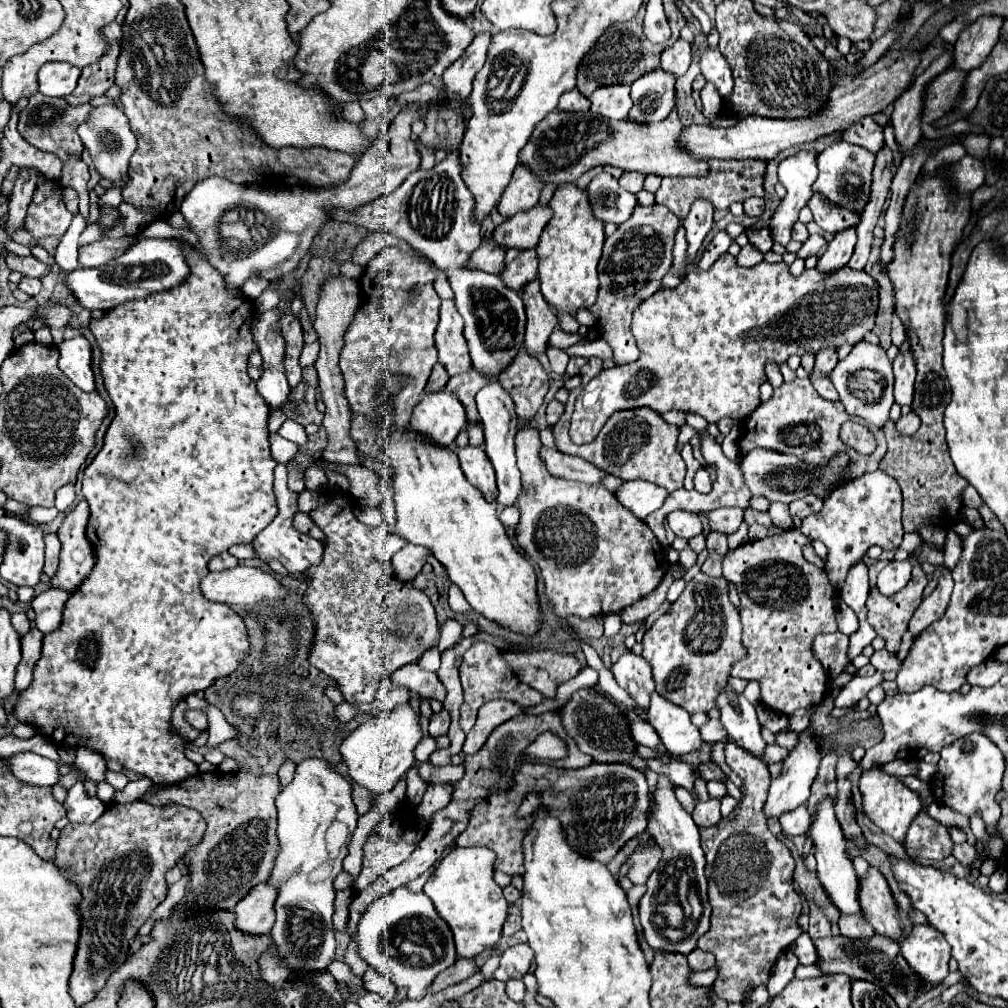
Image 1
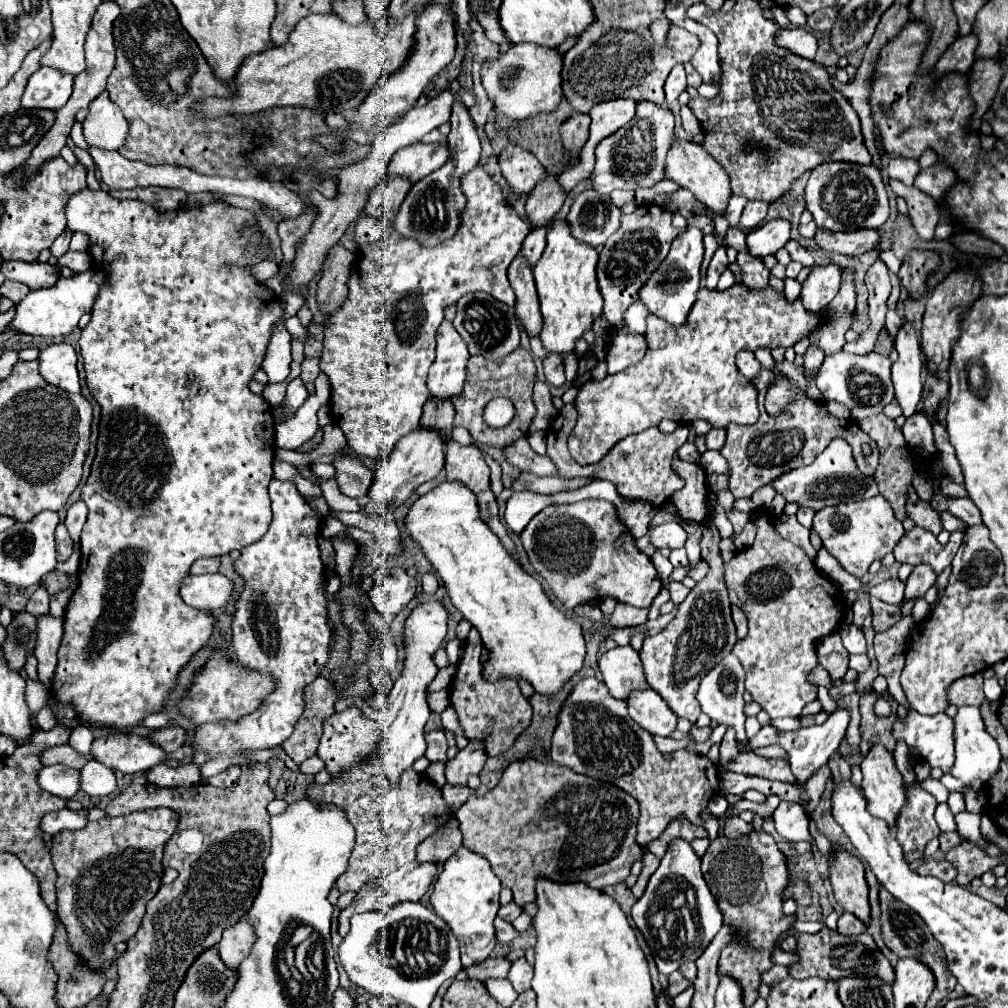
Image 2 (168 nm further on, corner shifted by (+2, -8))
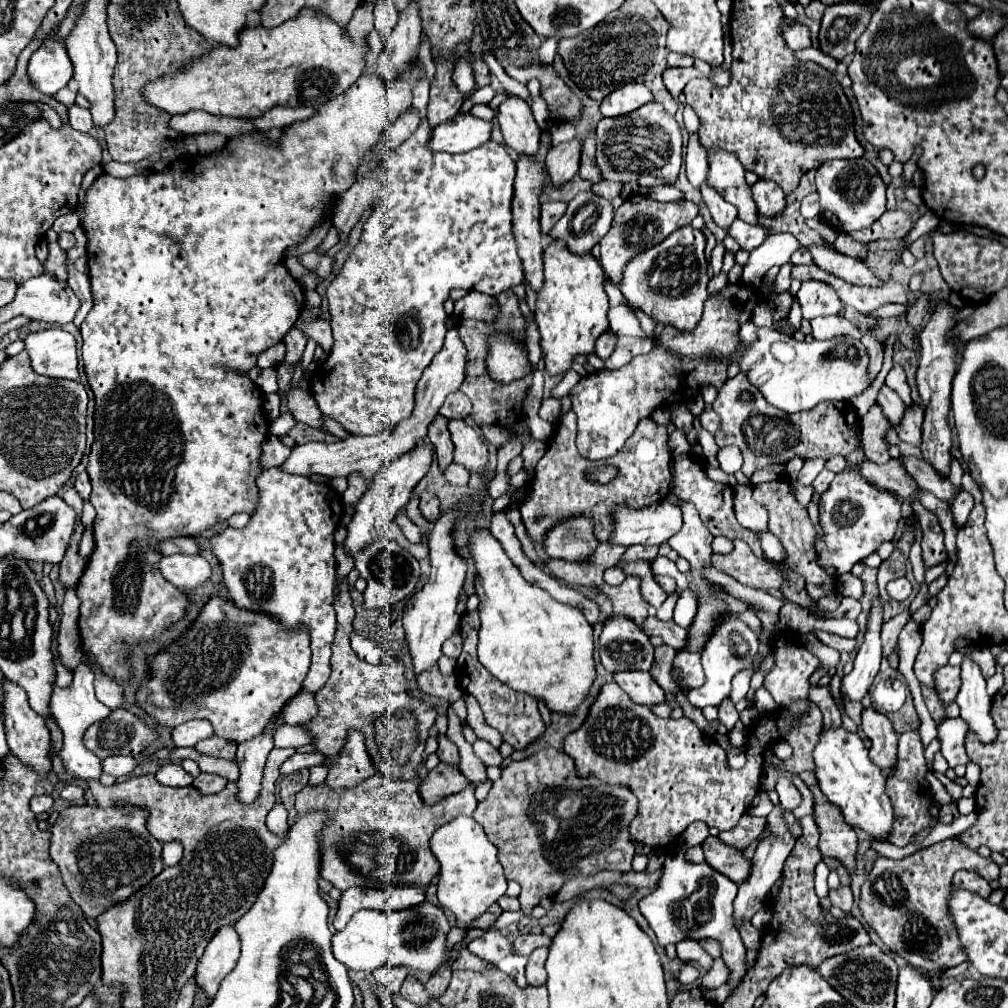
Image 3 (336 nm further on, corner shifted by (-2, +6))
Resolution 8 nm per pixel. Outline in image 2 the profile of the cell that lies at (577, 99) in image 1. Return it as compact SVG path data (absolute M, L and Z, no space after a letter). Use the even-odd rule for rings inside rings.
M575 114L561 126L561 140L571 160L577 164L581 158L581 150L589 138L589 116Z

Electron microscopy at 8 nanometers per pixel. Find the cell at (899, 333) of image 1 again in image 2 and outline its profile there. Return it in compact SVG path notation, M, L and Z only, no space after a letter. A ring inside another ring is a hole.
M888 310L885 318L885 327L891 336L895 336L895 332L901 328L901 316L895 310Z

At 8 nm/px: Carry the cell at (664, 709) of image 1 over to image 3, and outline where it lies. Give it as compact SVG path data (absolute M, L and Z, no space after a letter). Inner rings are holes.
M619 672L613 678L633 702L639 702L641 706L649 706L649 708L657 704L665 704L665 692L651 678L649 672Z

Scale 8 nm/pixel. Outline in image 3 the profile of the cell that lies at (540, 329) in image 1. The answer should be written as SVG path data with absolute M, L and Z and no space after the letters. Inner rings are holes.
M519 156L517 160L517 178L515 178L515 196L513 196L513 234L517 242L517 252L523 262L525 280L539 294L543 288L543 250L545 250L545 236L539 230L539 194L543 186L543 166L535 164L527 156Z

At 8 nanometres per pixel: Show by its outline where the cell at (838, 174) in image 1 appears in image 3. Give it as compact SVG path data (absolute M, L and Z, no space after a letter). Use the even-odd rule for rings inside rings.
M867 158L823 162L815 174L815 186L821 202L821 216L839 232L855 232L871 226L887 210L887 186L881 182L877 168Z

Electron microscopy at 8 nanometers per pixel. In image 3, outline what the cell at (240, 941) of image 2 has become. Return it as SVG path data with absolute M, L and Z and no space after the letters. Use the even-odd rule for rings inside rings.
M231 924L215 934L197 964L195 978L209 1000L213 1000L221 980L235 968L235 958L239 958L239 934L235 934L235 924Z

